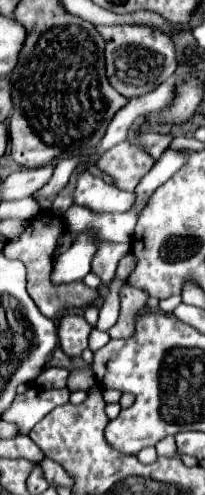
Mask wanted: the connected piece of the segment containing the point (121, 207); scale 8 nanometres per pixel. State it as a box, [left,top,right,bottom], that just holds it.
[72,171,134,213]

